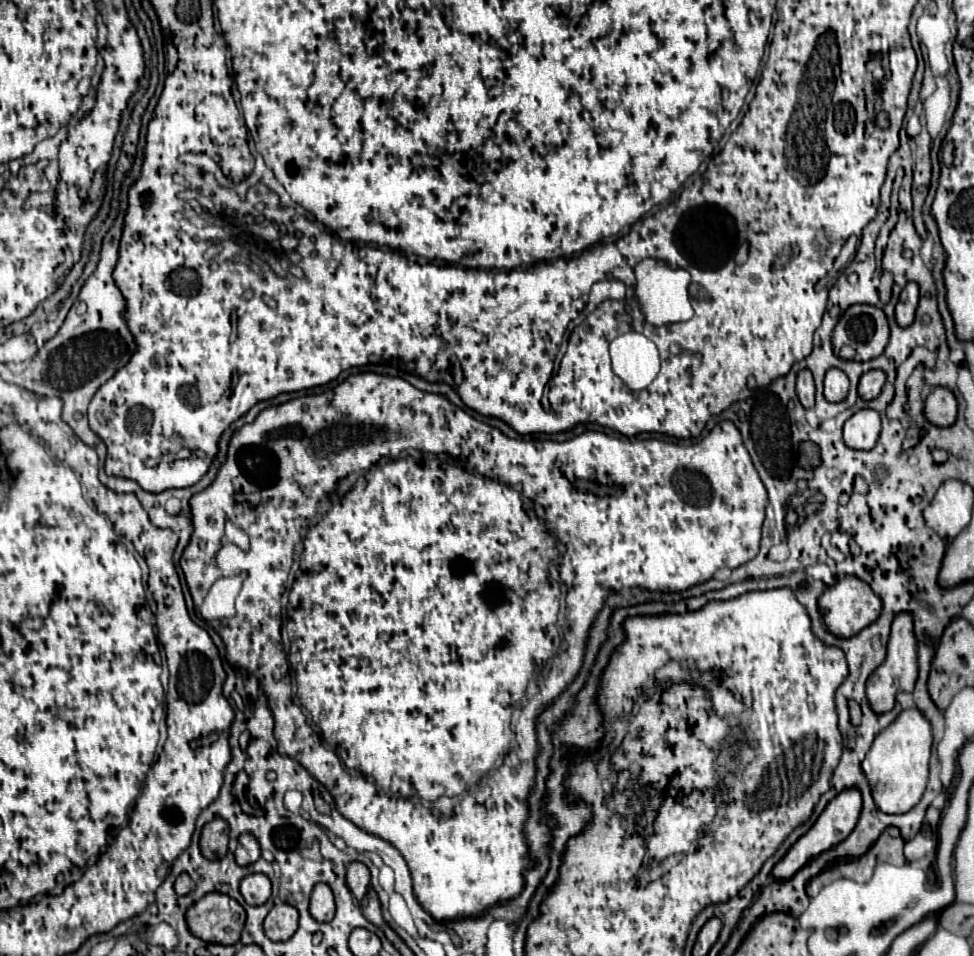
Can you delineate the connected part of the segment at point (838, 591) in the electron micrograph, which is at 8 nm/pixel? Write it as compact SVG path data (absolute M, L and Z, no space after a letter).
M846 576L846 578L840 578L834 586L826 588L826 592L818 600L818 608L822 610L822 618L826 622L826 628L834 636L852 638L860 630L870 626L874 622L874 618L880 616L882 600L870 590L870 586L866 586L866 582L862 582L862 580L854 578L854 576Z

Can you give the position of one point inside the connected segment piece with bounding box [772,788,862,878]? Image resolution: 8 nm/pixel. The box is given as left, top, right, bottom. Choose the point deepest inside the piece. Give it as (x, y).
(841, 815)

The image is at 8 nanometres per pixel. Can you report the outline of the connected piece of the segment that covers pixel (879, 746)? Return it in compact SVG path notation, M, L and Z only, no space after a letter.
M908 708L878 734L870 752L866 754L862 768L870 778L872 796L876 806L886 814L904 814L916 806L924 794L928 782L928 760L932 746L932 726L918 708Z

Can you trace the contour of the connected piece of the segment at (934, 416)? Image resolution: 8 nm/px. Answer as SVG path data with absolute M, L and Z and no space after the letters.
M944 386L934 388L926 398L924 414L936 426L952 426L956 422L956 414L958 414L958 402L956 402L952 390L944 388Z

